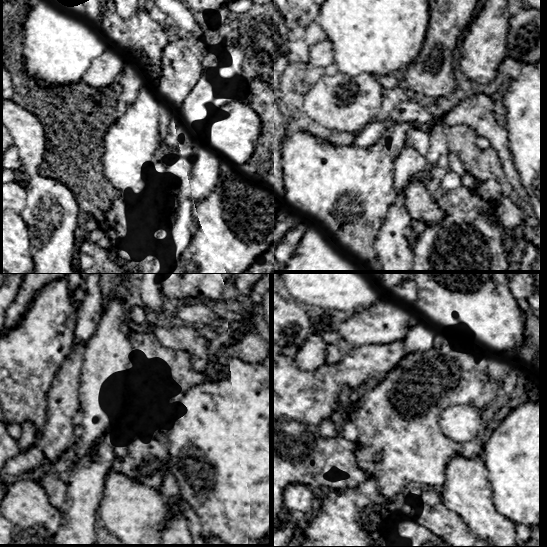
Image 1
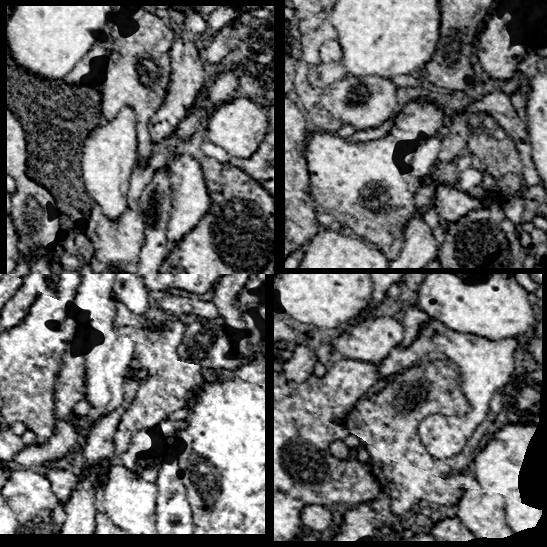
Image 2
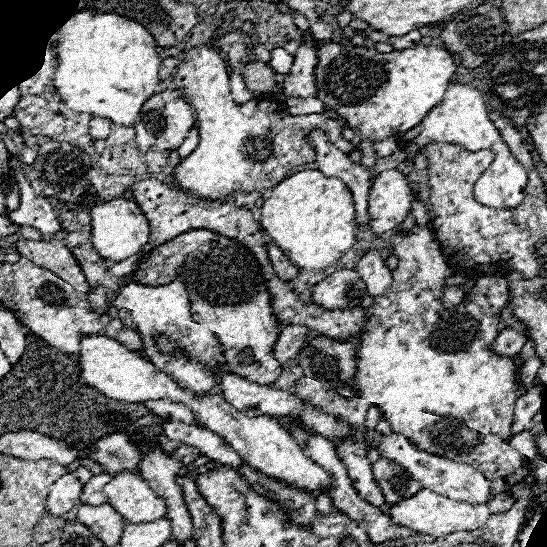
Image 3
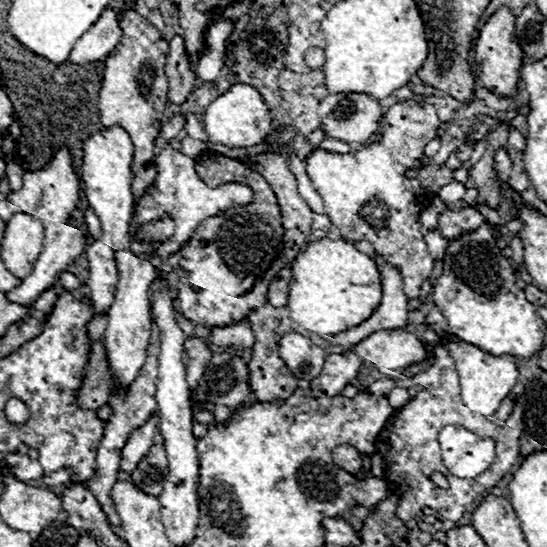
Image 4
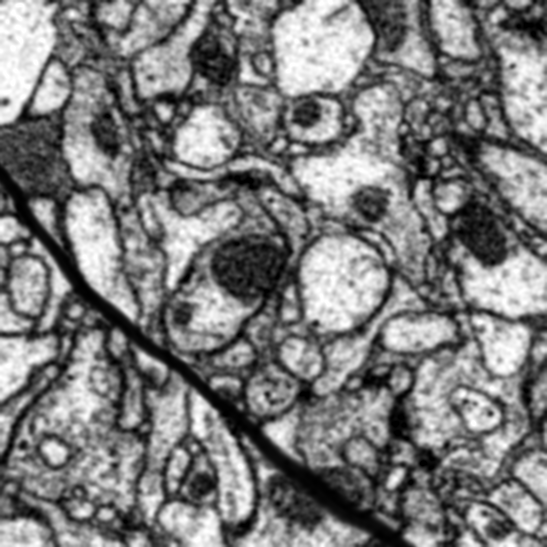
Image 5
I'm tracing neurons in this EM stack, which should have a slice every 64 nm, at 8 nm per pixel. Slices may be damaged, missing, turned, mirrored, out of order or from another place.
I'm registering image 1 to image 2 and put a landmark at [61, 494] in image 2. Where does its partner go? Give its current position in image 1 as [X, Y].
[59, 506]

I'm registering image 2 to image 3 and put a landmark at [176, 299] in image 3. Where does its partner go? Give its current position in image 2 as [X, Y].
[203, 209]

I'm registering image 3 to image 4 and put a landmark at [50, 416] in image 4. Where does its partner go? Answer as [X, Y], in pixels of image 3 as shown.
[302, 546]

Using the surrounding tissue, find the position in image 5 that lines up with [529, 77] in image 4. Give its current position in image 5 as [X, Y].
[484, 31]

